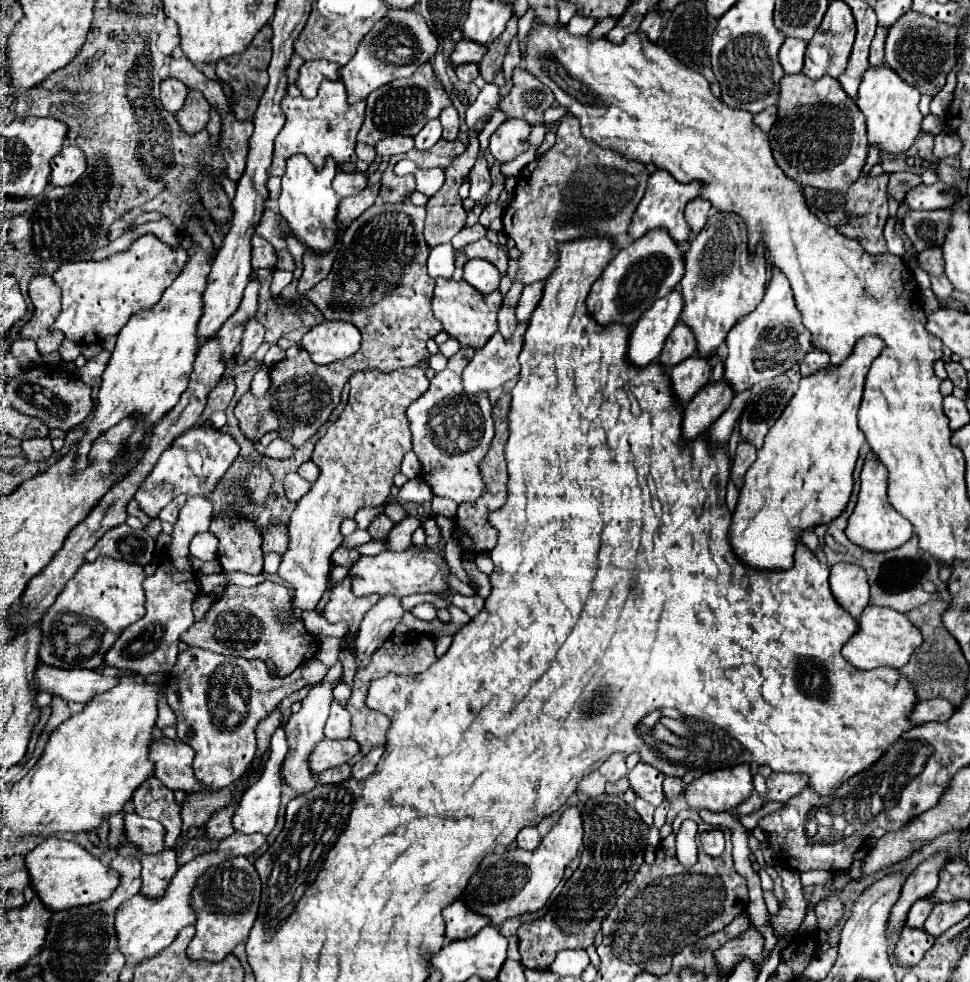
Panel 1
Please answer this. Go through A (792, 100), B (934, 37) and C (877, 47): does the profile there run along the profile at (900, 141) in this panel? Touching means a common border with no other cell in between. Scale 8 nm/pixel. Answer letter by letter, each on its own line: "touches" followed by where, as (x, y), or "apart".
A: touches (864, 121)
B: touches (902, 79)
C: touches (876, 66)

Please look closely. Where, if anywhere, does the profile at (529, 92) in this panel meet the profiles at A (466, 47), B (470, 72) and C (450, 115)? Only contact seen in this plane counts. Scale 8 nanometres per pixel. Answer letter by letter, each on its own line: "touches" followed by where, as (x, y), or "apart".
A: apart
B: apart
C: apart

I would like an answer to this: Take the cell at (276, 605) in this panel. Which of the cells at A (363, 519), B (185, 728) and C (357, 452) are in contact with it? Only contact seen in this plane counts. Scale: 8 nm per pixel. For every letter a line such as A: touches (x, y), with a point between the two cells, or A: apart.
A: apart
B: touches (227, 655)
C: touches (290, 605)

